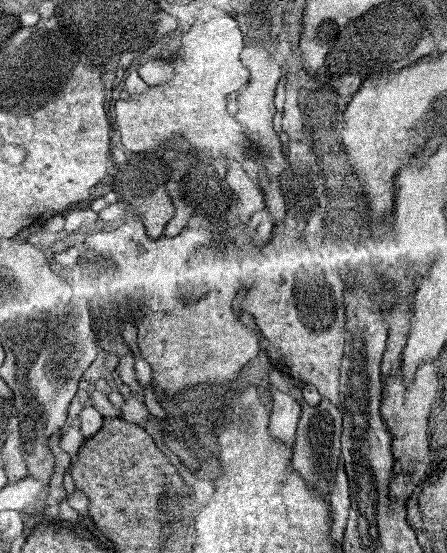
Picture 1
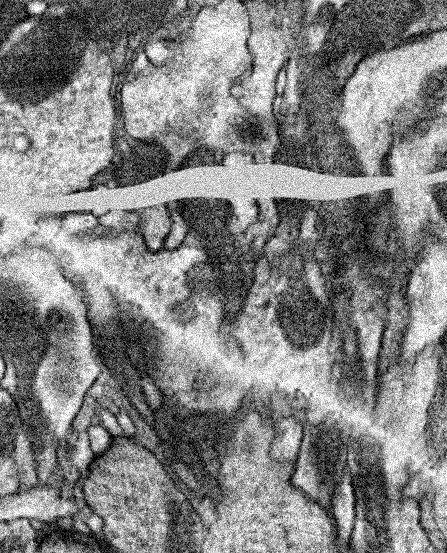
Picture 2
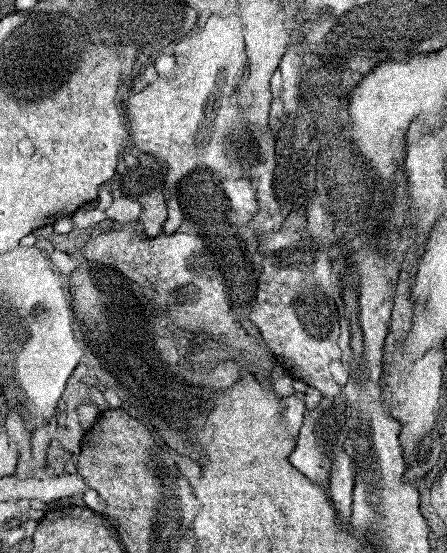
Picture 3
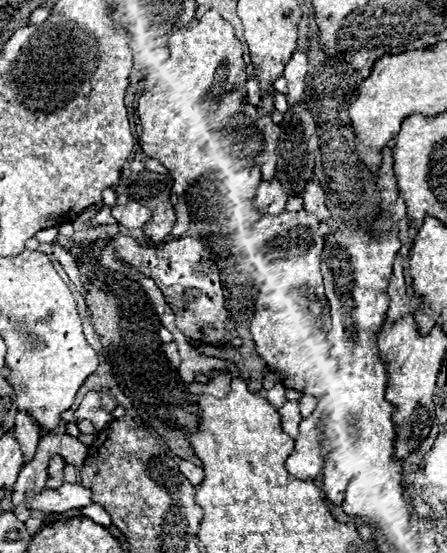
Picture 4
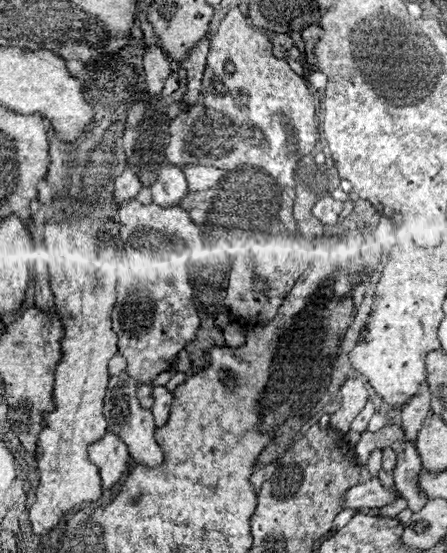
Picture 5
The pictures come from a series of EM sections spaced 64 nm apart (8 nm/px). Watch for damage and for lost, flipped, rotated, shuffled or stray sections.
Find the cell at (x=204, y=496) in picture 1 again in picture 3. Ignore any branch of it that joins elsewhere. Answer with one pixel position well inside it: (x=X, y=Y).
(x=191, y=471)

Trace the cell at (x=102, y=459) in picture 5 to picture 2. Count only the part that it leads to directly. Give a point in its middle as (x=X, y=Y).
(x=343, y=507)

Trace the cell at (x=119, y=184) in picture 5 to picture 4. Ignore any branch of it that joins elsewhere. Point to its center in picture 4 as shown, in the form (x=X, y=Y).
(x=314, y=204)

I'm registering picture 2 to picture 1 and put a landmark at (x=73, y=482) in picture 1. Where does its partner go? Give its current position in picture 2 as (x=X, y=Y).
(x=84, y=498)

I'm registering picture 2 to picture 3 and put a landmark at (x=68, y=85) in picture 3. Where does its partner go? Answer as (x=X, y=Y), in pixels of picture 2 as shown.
(x=72, y=84)

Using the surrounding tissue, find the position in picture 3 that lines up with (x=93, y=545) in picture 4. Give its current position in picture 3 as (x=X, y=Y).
(x=93, y=533)

